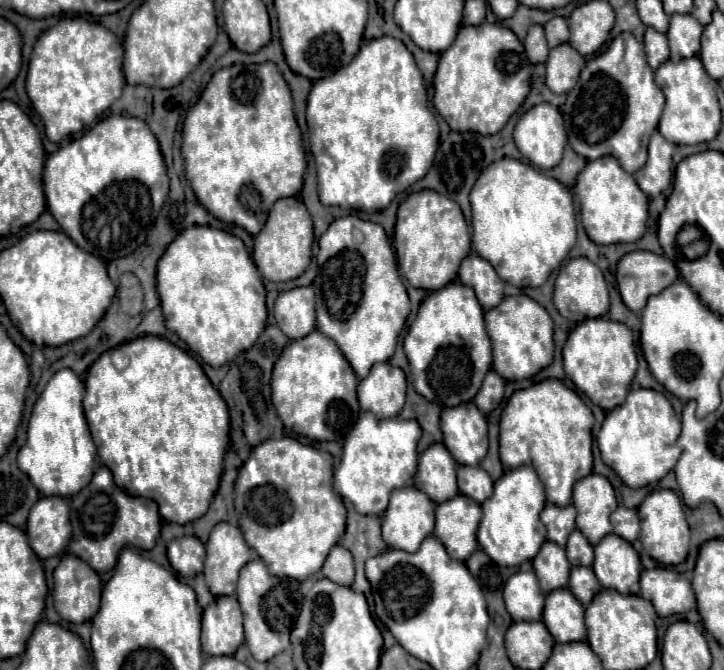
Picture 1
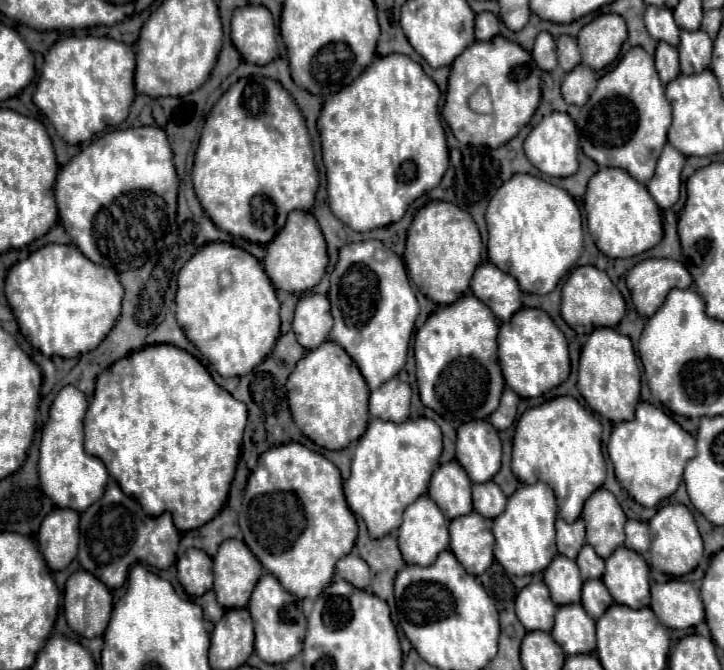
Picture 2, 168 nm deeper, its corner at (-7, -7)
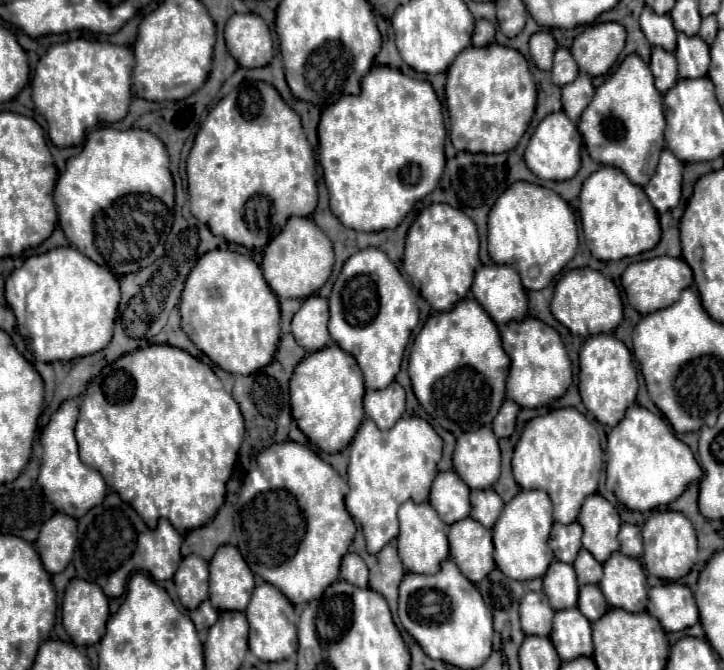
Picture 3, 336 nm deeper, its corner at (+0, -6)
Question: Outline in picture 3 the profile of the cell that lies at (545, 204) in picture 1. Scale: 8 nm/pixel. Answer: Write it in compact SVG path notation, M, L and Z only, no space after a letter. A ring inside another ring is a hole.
M516 181L496 199L488 213L488 253L494 263L516 267L526 289L544 289L574 257L576 247L574 213L552 189Z

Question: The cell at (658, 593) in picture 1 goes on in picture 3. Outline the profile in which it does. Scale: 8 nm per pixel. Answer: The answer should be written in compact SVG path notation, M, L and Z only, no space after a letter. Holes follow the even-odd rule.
M664 583L664 585L652 587L648 591L648 613L654 615L660 621L660 625L664 627L664 631L668 631L668 633L682 631L682 629L688 629L698 623L698 607L696 607L694 595L686 585L680 585L680 583Z

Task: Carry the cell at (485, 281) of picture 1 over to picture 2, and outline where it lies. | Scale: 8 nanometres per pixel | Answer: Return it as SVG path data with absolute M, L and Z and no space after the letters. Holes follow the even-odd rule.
M485 262L475 270L471 280L473 294L491 308L491 312L501 320L507 322L511 316L523 306L521 304L521 288L513 276L499 270L495 264Z

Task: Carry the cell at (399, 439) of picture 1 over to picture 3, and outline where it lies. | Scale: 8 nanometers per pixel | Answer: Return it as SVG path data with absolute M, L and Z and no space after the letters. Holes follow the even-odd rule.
M402 417L394 427L382 431L364 419L350 443L348 463L348 495L346 509L360 521L368 551L376 553L398 535L398 507L412 499L422 503L428 499L428 487L436 477L436 465L442 457L442 439L432 425L420 417Z

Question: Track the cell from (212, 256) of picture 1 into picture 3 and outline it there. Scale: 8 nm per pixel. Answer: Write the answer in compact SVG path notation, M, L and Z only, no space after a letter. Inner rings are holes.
M226 249L204 253L186 277L178 311L188 339L224 371L250 375L272 361L280 339L280 307L250 257Z

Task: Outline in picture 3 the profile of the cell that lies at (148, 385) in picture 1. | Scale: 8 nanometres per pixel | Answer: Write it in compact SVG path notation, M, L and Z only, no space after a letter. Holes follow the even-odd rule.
M148 345L146 349L136 349L136 351L120 357L114 365L106 365L90 381L90 385L83 394L82 405L79 407L78 423L76 423L76 441L80 447L80 459L88 467L98 469L100 475L104 477L106 485L110 489L114 489L126 503L130 503L150 529L156 527L160 517L166 517L180 533L206 525L222 507L224 495L226 495L226 481L230 479L236 465L242 437L244 437L244 419L242 419L240 407L232 399L232 395L228 395L224 391L222 381L214 375L214 371L208 365L204 365L202 361L194 359L186 351L172 347L172 345Z

